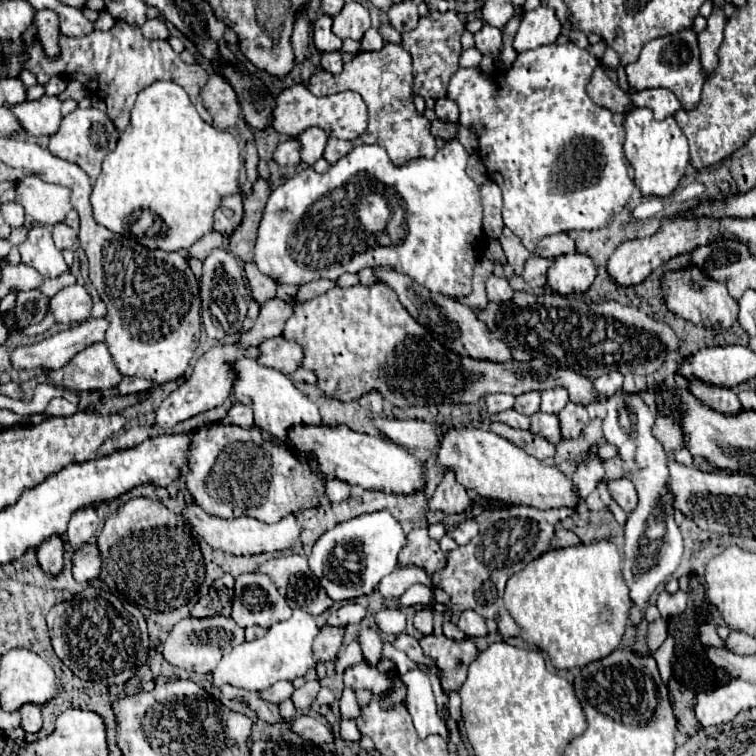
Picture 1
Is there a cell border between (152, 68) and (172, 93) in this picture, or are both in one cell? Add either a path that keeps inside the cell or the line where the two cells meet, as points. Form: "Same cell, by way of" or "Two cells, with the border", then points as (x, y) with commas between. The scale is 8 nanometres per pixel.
Two cells, with the border (133, 108), (139, 93), (149, 87), (149, 85), (160, 80), (174, 81), (185, 89), (193, 105), (196, 107), (197, 113), (203, 119)

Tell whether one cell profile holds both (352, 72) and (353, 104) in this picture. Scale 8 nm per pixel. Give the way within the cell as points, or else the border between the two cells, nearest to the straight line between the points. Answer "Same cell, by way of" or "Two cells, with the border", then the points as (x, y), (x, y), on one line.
Two cells, with the border (326, 96), (348, 90), (356, 91), (359, 95), (362, 95), (369, 112), (369, 122), (365, 130)

